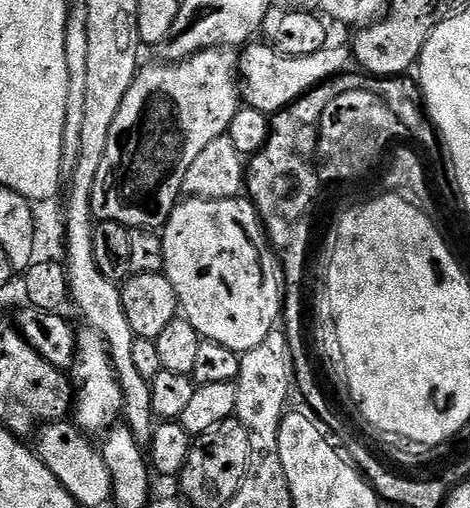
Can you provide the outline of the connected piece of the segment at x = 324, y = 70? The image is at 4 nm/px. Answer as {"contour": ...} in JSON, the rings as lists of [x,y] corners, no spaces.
{"contour":[[[254,41],[238,57],[238,77],[243,102],[260,112],[273,115],[296,102],[310,88],[337,78],[353,62],[351,50],[347,47],[329,45],[307,57],[290,58],[281,55],[273,46]]]}

